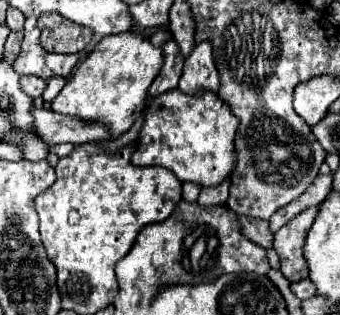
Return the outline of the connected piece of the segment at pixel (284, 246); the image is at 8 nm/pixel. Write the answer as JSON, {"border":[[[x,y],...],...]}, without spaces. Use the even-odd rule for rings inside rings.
{"border":[[[320,205],[304,209],[292,221],[288,221],[280,231],[274,233],[274,251],[280,257],[280,271],[290,283],[308,277],[303,253],[304,239],[318,211]]]}

